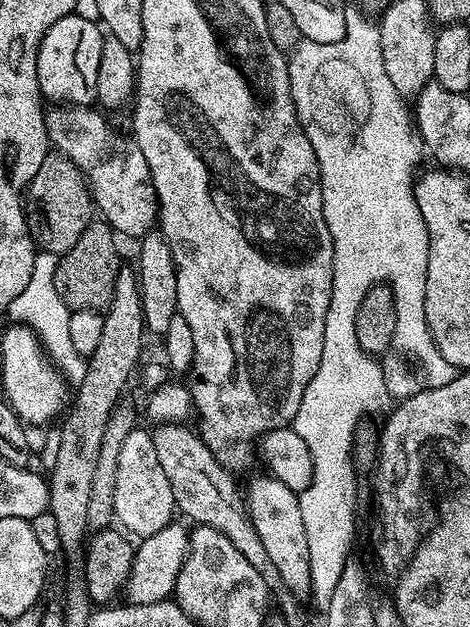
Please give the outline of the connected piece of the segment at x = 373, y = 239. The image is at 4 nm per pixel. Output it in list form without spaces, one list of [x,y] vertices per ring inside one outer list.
[[[347,18],[343,39],[332,41],[332,45],[303,41],[295,51],[289,52],[288,62],[292,101],[320,165],[322,212],[334,242],[332,297],[328,301],[328,317],[324,317],[324,353],[312,381],[308,381],[304,389],[300,409],[292,424],[296,433],[304,437],[314,461],[314,476],[311,484],[299,494],[299,503],[311,558],[311,596],[318,607],[324,609],[340,581],[340,575],[344,573],[344,565],[351,558],[350,546],[354,543],[359,474],[354,462],[354,436],[358,434],[365,415],[385,412],[392,403],[379,360],[360,349],[360,341],[356,341],[356,313],[360,313],[360,305],[371,287],[379,286],[378,275],[383,275],[386,281],[391,275],[402,275],[398,283],[406,283],[406,275],[410,275],[410,303],[424,303],[422,267],[426,267],[426,230],[423,230],[422,219],[419,219],[420,205],[414,196],[416,172],[419,170],[418,162],[424,156],[424,144],[422,136],[416,133],[411,114],[409,117],[402,104],[405,103],[403,95],[396,93],[396,85],[392,85],[384,69],[380,33],[373,18]]]

